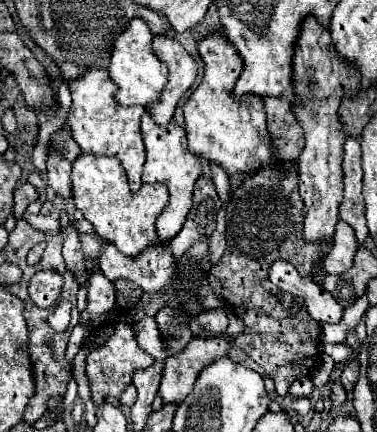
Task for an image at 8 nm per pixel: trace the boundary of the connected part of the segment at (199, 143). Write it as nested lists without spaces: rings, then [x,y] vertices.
[[[221,33],[207,35],[199,41],[197,49],[205,63],[205,73],[201,85],[183,105],[189,149],[195,155],[201,155],[223,167],[227,175],[253,173],[267,167],[269,163],[273,163],[273,145],[267,133],[265,105],[261,99],[255,99],[251,95],[237,97],[233,93],[235,79],[243,69],[241,55]]]

